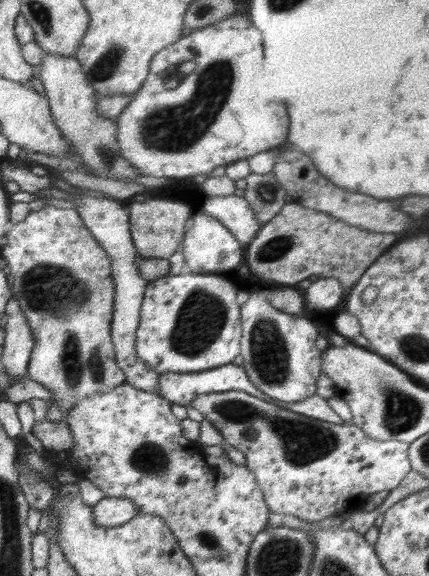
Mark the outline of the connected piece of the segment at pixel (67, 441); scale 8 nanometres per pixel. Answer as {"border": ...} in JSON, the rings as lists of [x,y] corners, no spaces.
{"border":[[[64,418],[58,422],[48,420],[34,422],[32,434],[42,442],[48,453],[53,451],[68,452],[74,448],[72,431],[68,427],[68,421]]]}

